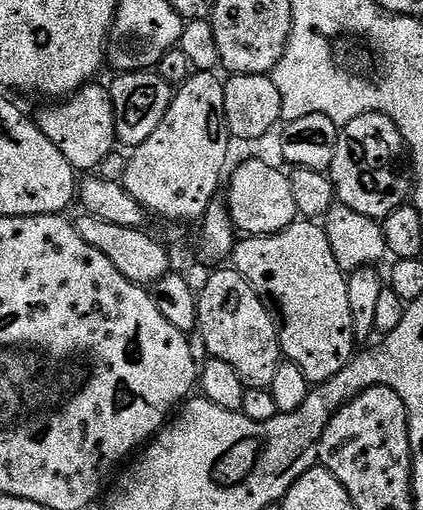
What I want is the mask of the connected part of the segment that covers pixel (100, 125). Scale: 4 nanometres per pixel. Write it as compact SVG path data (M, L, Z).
M87 83L77 93L70 94L61 103L50 103L46 110L36 118L40 132L60 151L76 171L97 170L104 158L115 152L114 112L110 102L110 94L95 83Z

